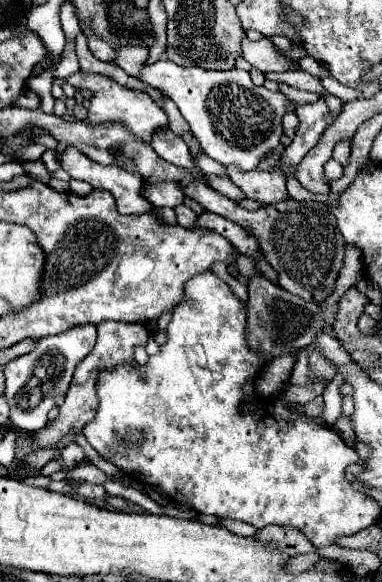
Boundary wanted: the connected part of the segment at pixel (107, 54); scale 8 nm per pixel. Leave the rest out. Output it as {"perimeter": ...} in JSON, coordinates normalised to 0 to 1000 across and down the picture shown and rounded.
{"perimeter":[[[204,31],[204,36],[212,52],[228,64],[230,81],[246,98],[272,107],[298,105],[298,100],[304,100],[298,81],[275,69],[257,65],[251,58],[246,58],[246,53],[236,52],[236,48],[230,48],[209,31]]]}

